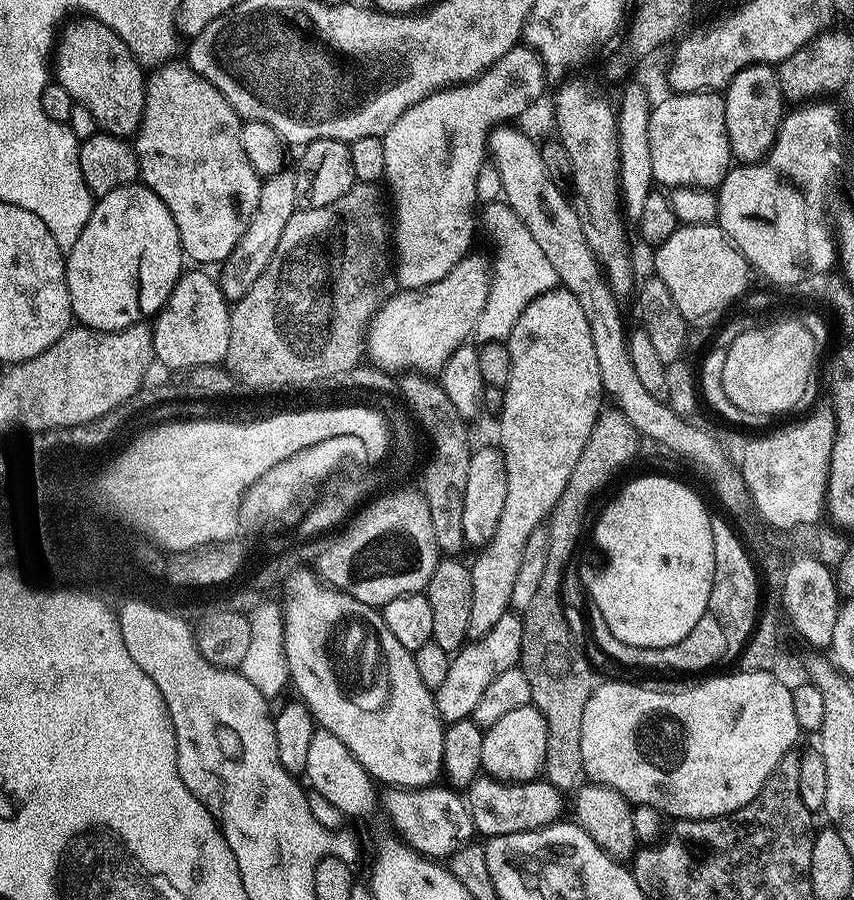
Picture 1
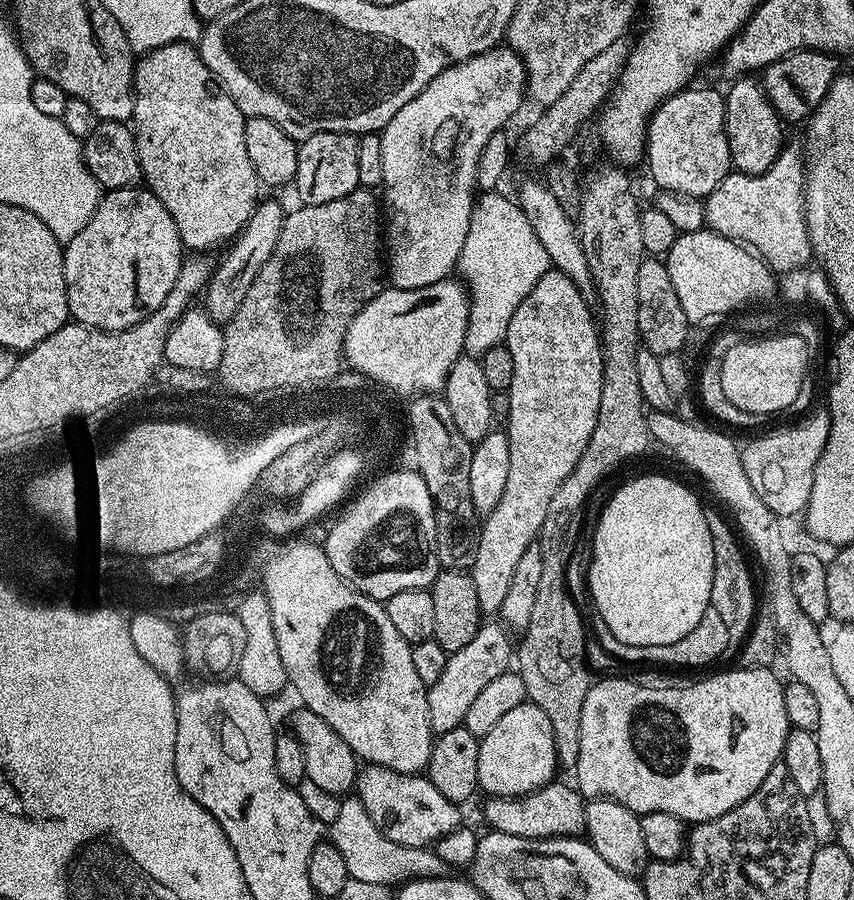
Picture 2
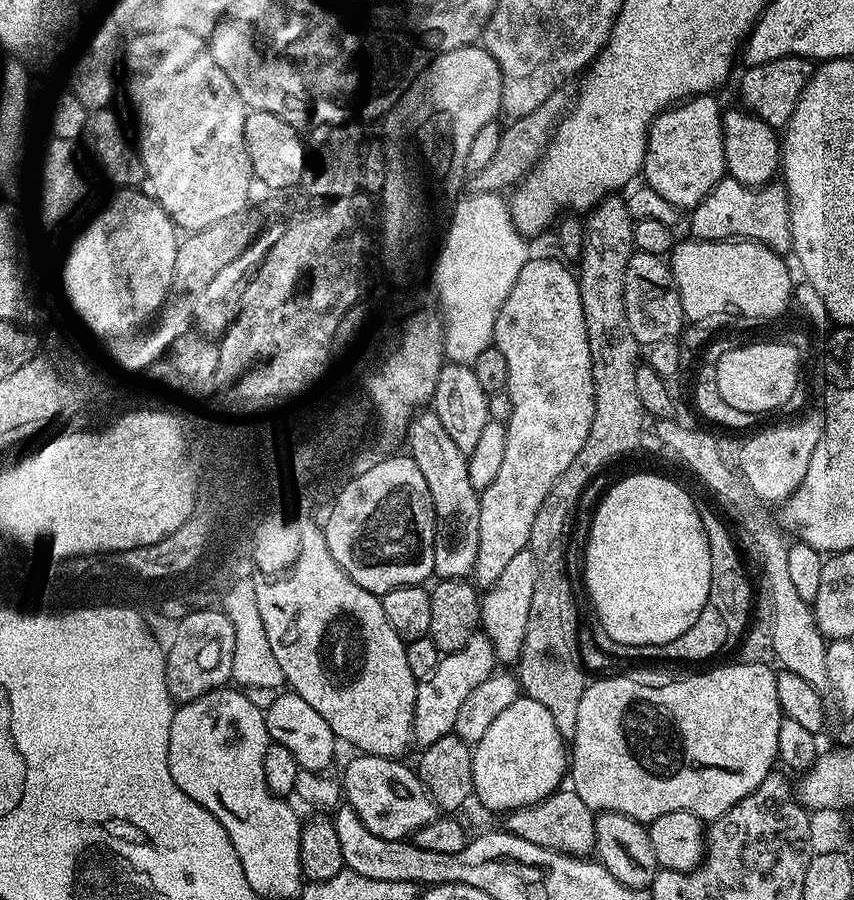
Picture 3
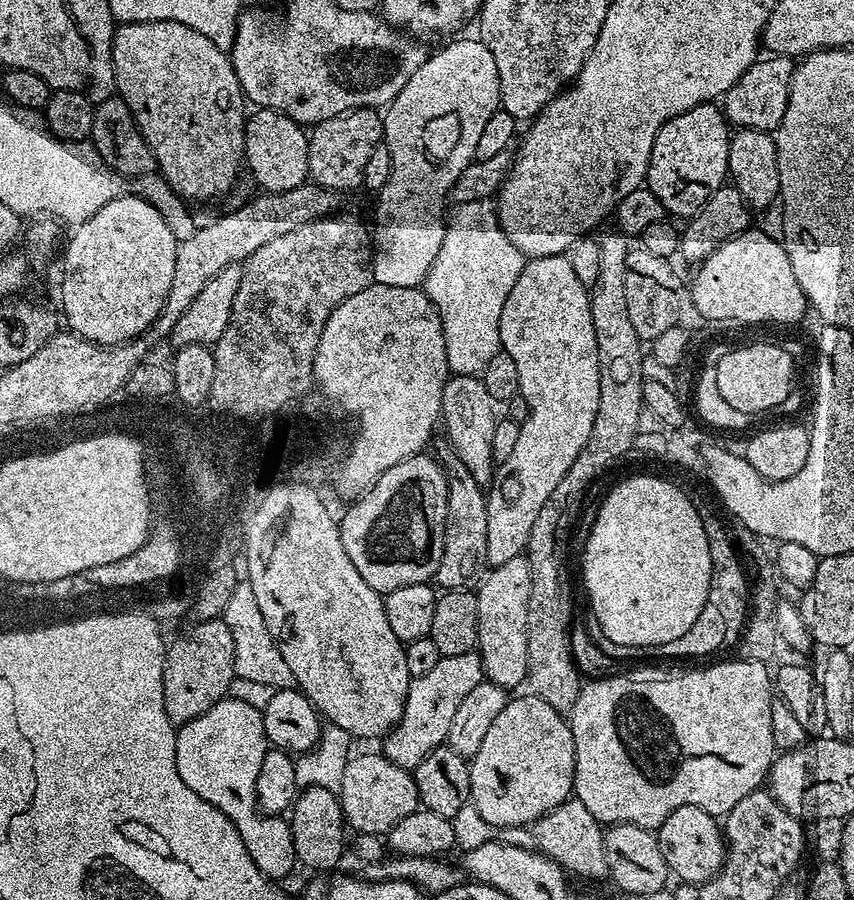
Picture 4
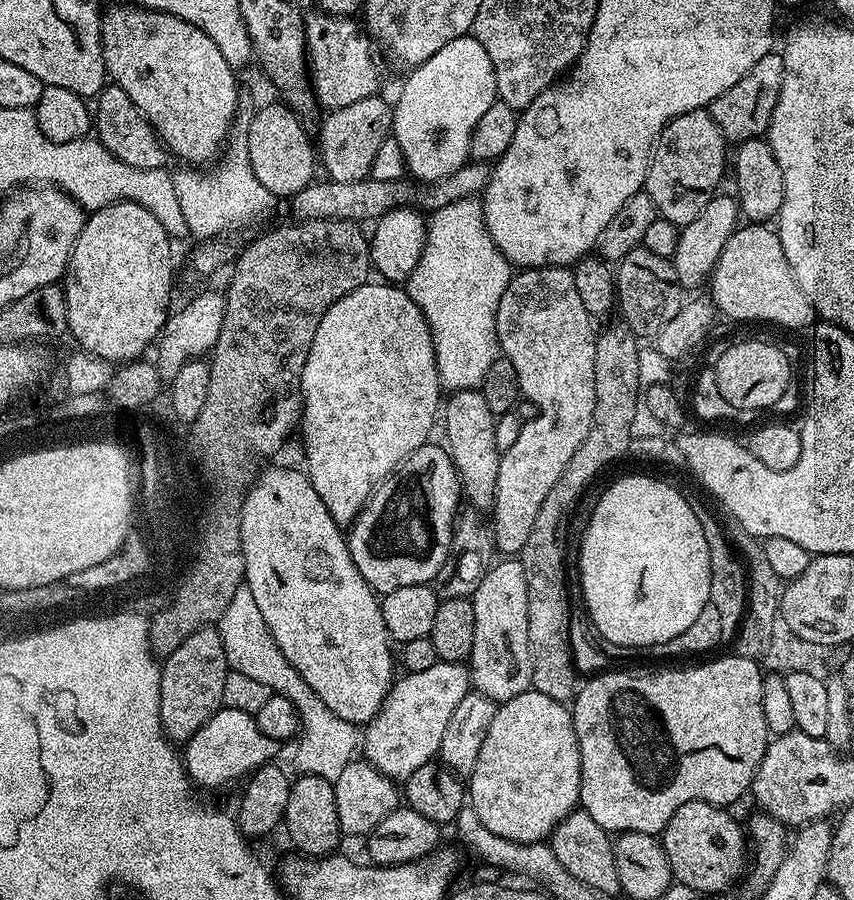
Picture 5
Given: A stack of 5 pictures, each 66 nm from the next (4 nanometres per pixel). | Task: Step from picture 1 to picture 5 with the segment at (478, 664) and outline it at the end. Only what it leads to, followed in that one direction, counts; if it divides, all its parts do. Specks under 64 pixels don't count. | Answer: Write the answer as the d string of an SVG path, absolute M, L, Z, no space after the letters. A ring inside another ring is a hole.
M437 662L430 670L419 674L404 672L401 677L393 683L378 714L362 732L363 759L397 782L408 780L418 766L437 759L450 714L470 691L470 672L463 663Z

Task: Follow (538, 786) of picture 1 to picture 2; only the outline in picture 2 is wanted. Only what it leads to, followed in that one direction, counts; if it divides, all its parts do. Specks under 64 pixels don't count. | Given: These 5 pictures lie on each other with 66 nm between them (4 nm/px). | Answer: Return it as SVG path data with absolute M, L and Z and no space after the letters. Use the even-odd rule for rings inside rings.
M553 782L528 796L488 796L482 804L484 824L493 832L510 834L514 838L549 840L555 836L579 837L584 832L586 800L571 783L568 784Z

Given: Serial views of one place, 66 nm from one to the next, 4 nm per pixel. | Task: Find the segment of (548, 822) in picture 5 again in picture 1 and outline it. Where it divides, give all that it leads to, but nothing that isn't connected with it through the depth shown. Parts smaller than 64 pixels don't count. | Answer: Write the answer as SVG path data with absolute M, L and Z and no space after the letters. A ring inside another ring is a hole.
M532 704L504 715L494 726L484 729L481 769L493 780L527 784L543 773L546 762L546 718Z

